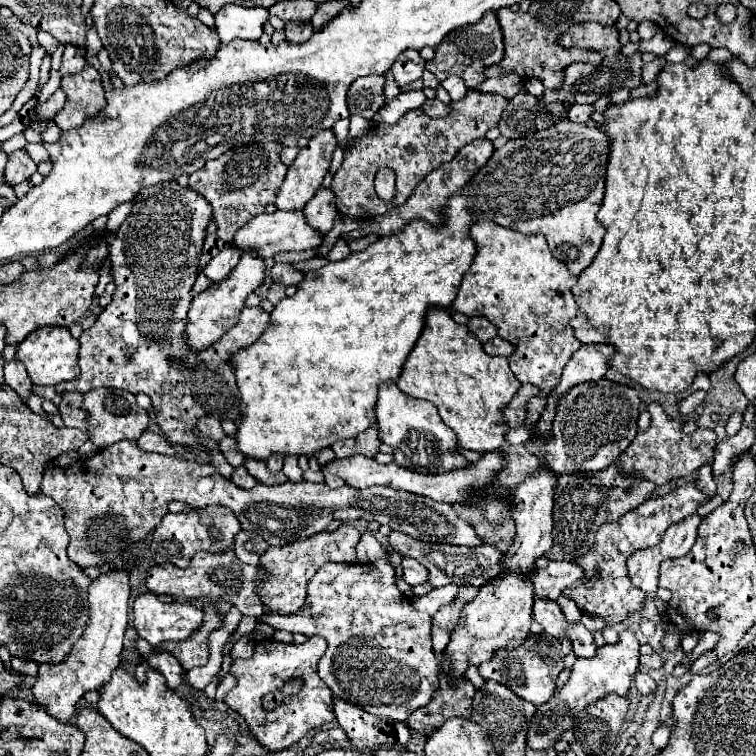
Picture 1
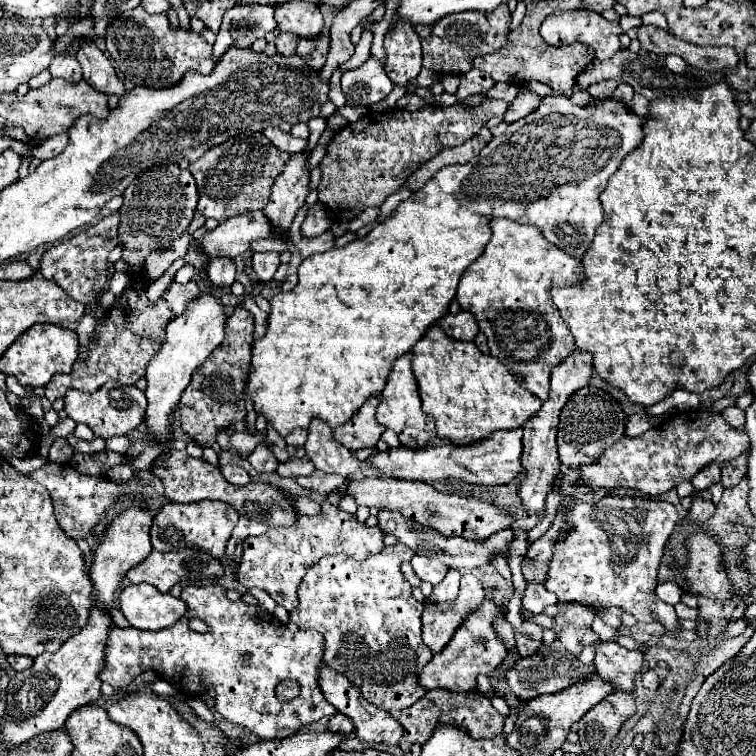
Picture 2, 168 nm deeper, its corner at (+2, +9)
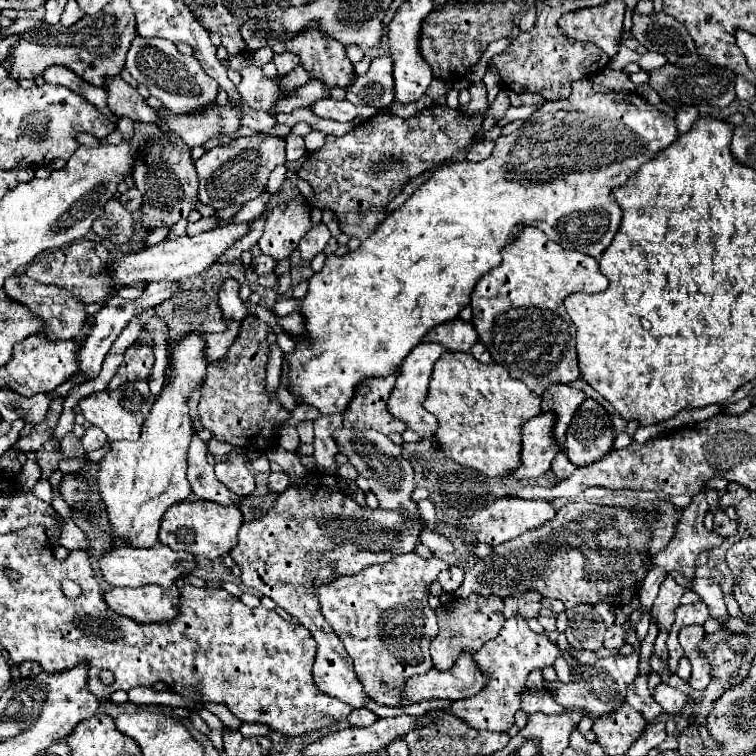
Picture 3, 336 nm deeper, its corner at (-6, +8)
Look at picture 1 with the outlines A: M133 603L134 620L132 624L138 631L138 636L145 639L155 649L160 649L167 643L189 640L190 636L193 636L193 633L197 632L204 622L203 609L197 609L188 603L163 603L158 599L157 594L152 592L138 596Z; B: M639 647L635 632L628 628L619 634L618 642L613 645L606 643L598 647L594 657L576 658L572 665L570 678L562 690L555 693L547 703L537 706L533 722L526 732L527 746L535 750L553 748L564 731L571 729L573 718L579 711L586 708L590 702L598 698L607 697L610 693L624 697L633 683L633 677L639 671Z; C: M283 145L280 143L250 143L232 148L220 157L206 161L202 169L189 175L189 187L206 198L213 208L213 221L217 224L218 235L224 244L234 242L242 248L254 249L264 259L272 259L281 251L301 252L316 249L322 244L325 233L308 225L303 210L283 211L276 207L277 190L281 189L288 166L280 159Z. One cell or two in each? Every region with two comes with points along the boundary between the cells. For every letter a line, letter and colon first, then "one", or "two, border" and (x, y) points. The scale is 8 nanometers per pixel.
A: one
B: one
C: two, border (277, 209), (271, 213), (261, 212), (251, 218), (235, 233), (233, 241)

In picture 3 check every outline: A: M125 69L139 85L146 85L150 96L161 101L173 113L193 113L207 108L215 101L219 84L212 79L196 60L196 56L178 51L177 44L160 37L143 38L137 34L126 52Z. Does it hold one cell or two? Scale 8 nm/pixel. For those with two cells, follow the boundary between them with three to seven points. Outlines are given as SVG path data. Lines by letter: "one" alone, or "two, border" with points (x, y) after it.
A: one

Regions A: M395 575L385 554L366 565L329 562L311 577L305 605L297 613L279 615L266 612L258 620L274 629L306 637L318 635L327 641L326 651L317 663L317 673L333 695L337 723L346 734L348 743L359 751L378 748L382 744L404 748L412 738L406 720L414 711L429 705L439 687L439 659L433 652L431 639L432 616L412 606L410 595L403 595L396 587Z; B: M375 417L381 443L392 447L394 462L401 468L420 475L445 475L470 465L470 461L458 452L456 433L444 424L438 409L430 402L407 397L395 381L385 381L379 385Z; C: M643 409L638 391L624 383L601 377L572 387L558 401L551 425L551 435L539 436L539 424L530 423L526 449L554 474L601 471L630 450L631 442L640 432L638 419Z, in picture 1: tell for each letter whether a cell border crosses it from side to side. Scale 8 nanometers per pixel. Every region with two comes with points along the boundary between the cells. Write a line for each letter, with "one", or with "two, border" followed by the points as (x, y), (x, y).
A: two, border (333, 700), (347, 700), (357, 704), (367, 712), (405, 722)
B: one
C: one

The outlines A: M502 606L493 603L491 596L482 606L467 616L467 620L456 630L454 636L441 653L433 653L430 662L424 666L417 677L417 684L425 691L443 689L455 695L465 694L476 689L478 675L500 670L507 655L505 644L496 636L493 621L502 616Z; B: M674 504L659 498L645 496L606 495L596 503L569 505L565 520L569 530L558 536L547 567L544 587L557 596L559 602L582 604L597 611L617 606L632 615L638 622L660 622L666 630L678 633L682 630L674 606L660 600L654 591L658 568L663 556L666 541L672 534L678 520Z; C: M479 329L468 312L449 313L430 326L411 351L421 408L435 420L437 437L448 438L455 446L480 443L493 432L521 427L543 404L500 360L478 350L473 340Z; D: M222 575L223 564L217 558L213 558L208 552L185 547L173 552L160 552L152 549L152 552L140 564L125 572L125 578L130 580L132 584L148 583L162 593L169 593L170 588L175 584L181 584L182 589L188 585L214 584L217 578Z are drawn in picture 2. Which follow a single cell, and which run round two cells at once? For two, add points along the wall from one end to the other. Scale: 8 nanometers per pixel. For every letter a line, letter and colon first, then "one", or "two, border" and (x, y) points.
A: one
B: one
C: two, border (435, 325), (456, 340), (472, 341)
D: one

